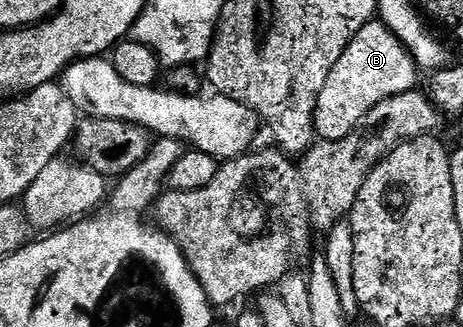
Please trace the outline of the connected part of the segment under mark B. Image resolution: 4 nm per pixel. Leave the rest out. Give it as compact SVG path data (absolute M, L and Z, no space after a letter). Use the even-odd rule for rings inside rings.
M379 20L366 23L354 36L354 40L350 40L338 64L334 64L318 96L316 110L312 113L315 137L333 142L352 134L382 100L413 89L417 85L416 74L418 75L416 61L387 26Z

